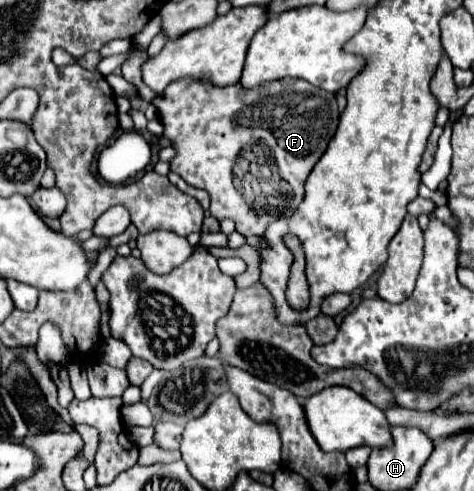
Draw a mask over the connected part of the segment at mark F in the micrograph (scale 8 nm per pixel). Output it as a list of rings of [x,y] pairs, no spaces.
[[[185,77],[169,83],[163,95],[153,99],[153,105],[165,127],[163,137],[171,139],[177,151],[171,161],[171,171],[181,175],[189,185],[205,189],[211,197],[211,215],[217,219],[233,219],[235,229],[245,237],[263,235],[267,223],[289,217],[295,211],[303,199],[305,179],[325,153],[339,123],[335,95],[301,79],[281,79],[245,89],[239,83],[217,87],[211,81]]]

